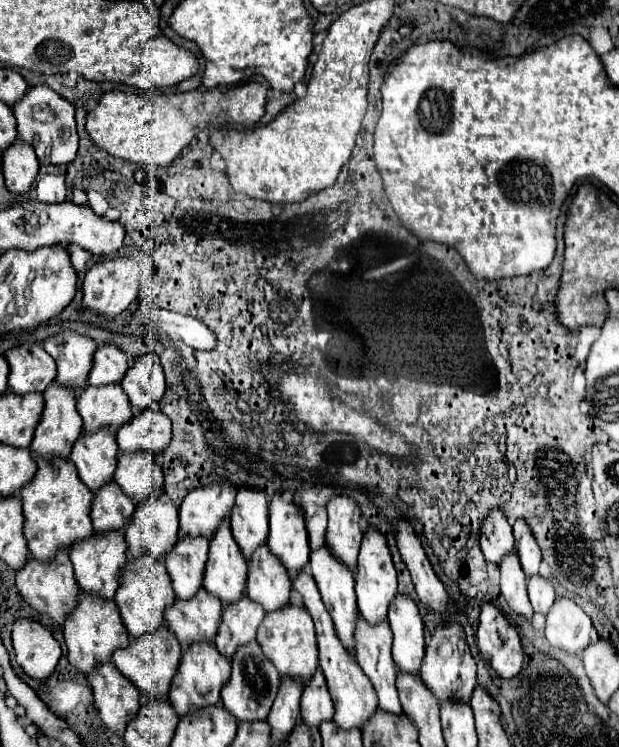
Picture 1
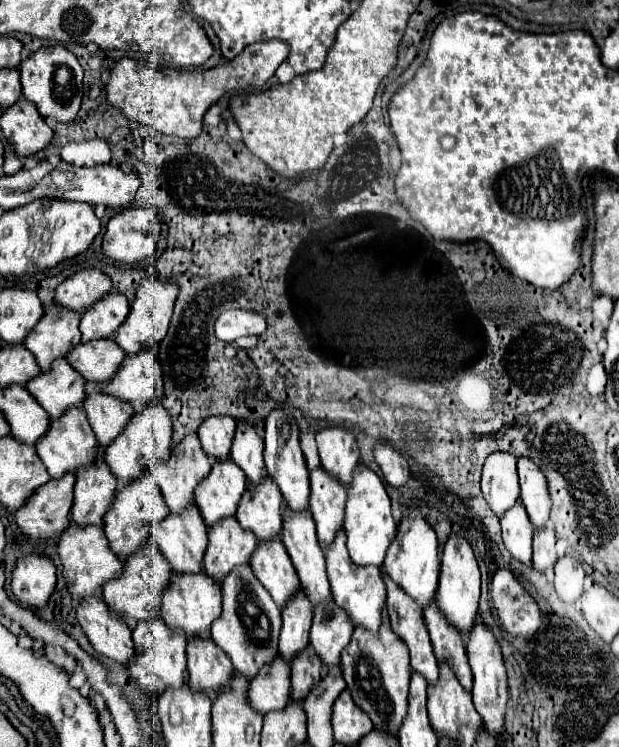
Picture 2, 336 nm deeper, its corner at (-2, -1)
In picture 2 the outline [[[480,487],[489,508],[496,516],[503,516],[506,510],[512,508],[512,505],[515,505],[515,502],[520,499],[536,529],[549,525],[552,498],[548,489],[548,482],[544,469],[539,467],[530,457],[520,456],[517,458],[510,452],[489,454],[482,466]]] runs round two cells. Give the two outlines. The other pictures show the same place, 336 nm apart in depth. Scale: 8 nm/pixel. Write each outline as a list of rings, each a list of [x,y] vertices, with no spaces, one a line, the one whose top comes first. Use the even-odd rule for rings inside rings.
[[[493,452],[482,466],[480,487],[489,508],[501,517],[520,499],[517,457],[510,452]]]
[[[528,456],[517,458],[516,468],[520,481],[520,500],[531,523],[536,529],[549,525],[552,498],[544,469]]]

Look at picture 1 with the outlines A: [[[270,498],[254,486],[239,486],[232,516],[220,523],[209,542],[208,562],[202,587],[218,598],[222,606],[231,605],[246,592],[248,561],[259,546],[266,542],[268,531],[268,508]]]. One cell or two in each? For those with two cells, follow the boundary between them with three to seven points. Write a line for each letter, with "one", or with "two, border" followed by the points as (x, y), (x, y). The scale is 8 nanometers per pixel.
A: two, border (228, 520), (231, 534), (247, 562)

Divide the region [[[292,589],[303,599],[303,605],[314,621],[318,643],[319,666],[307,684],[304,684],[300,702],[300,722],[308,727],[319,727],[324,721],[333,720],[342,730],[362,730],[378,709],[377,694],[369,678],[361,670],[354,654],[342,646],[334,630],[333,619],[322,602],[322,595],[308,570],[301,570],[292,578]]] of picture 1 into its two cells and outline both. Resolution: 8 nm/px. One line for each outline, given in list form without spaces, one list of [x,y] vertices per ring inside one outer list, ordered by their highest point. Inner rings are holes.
[[[301,570],[300,574],[292,578],[292,589],[301,595],[303,605],[314,621],[319,666],[325,677],[330,698],[334,703],[333,721],[338,727],[342,727],[342,730],[362,730],[368,724],[368,720],[372,718],[372,715],[376,714],[376,709],[378,709],[377,694],[373,690],[373,685],[369,682],[369,678],[365,676],[361,667],[359,667],[354,654],[350,654],[350,651],[342,646],[337,632],[334,630],[333,619],[328,615],[322,602],[321,592],[319,592],[317,584],[314,583],[314,577],[310,575],[308,570]]]
[[[320,666],[307,684],[304,684],[300,702],[300,722],[308,727],[319,727],[324,721],[333,720],[334,703]]]

